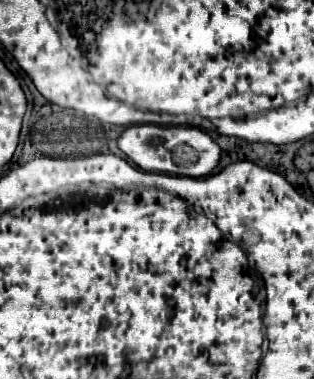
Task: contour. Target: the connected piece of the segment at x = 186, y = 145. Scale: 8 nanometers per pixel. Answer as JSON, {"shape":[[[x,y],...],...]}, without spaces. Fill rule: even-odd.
{"shape":[[[157,124],[127,126],[121,132],[117,146],[141,170],[165,172],[175,176],[191,176],[191,178],[201,178],[211,174],[221,154],[219,146],[211,140],[209,134],[191,126],[157,126]]]}

